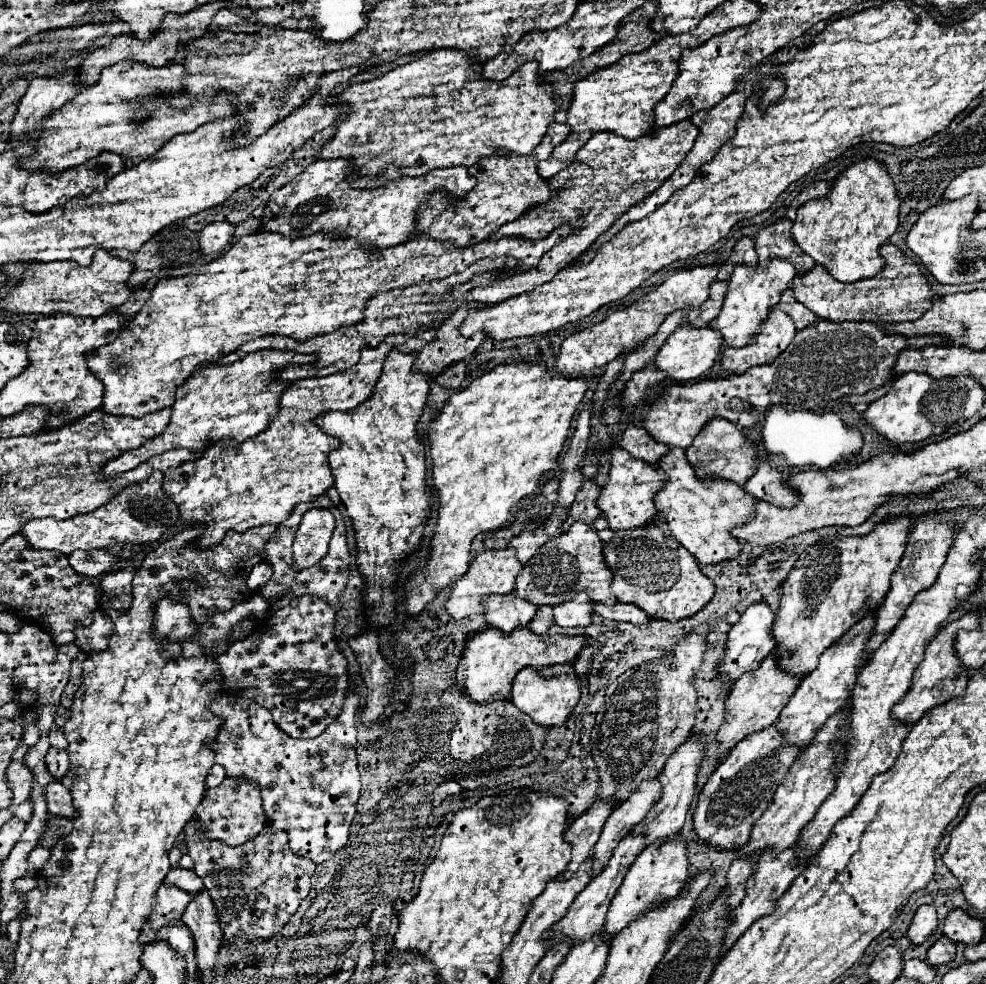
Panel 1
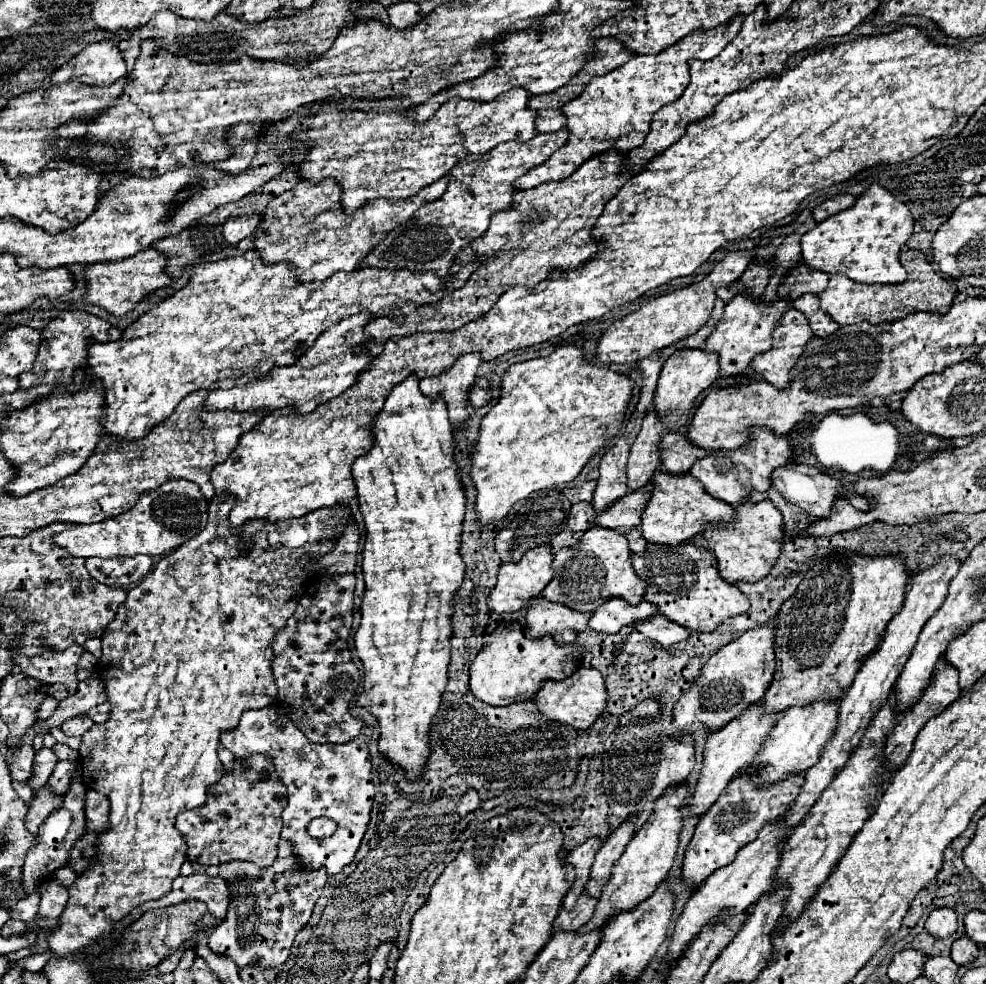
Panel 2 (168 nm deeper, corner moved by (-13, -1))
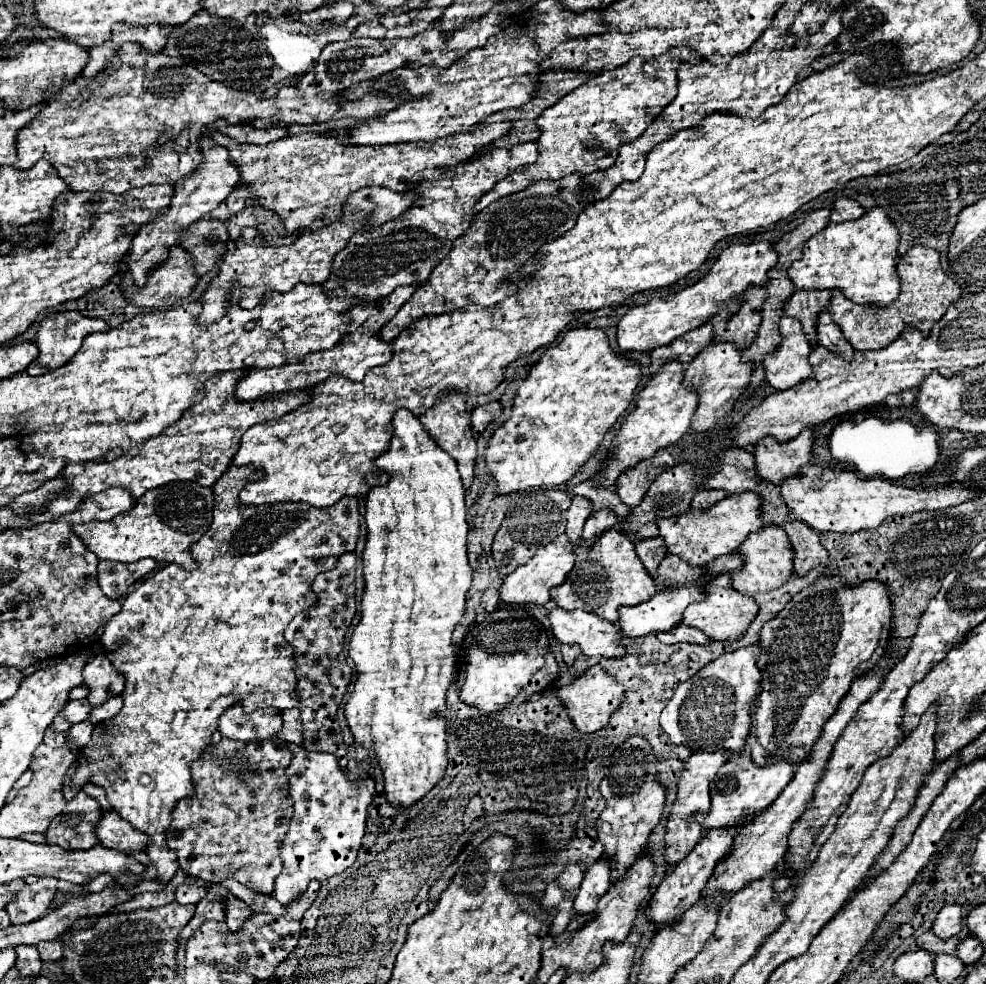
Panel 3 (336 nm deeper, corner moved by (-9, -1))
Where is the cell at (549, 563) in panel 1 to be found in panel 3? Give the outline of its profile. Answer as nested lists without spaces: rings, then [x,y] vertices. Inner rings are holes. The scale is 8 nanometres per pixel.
[[[615,529],[603,533],[595,547],[577,545],[575,555],[575,569],[569,573],[567,581],[559,585],[559,589],[551,591],[555,605],[561,609],[583,609],[615,623],[619,619],[619,607],[639,605],[643,601],[649,601],[657,593],[657,585],[639,561],[635,545],[629,541],[627,535]]]

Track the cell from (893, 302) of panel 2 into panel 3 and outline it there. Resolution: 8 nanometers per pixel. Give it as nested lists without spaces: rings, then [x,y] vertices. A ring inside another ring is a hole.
[[[915,247],[909,249],[897,263],[897,273],[901,281],[901,291],[899,297],[883,307],[867,307],[855,305],[853,301],[847,301],[843,293],[831,293],[831,309],[833,311],[833,321],[843,329],[847,341],[857,349],[857,351],[867,351],[867,349],[883,349],[889,343],[893,343],[905,327],[915,327],[919,329],[925,337],[929,335],[931,327],[943,317],[947,307],[961,297],[961,287],[941,269],[939,263],[939,253],[935,249],[927,247]]]

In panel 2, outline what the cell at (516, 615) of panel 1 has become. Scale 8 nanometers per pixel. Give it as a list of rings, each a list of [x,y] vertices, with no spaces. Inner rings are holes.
[[[533,597],[527,603],[527,635],[541,637],[541,635],[553,635],[557,631],[573,629],[573,631],[585,631],[587,619],[591,613],[579,613],[573,609],[567,609],[565,605],[547,601],[545,597]]]

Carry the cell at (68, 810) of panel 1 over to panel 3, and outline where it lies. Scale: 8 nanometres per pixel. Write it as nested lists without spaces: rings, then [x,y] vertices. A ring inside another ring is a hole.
[[[103,811],[103,817],[97,825],[97,835],[101,839],[101,845],[127,853],[139,853],[149,843],[149,835],[133,829],[131,823],[121,819],[115,811]]]

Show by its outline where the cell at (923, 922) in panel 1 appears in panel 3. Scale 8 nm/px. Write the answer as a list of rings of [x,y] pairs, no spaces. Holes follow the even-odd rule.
[[[945,905],[933,923],[933,933],[941,939],[949,939],[959,935],[961,931],[961,907],[959,905]]]

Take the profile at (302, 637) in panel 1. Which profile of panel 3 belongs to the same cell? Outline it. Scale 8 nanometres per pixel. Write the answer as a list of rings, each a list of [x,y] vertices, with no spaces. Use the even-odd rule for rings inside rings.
[[[347,553],[339,559],[339,565],[335,569],[319,575],[313,583],[317,603],[297,613],[285,629],[285,637],[293,645],[297,659],[295,673],[299,677],[297,695],[305,733],[305,749],[317,753],[333,753],[339,759],[339,765],[343,765],[341,769],[345,769],[347,765],[347,749],[341,737],[341,727],[337,723],[337,709],[351,683],[351,667],[347,665],[347,659],[343,655],[343,643],[347,627],[357,613],[355,565],[355,553]]]

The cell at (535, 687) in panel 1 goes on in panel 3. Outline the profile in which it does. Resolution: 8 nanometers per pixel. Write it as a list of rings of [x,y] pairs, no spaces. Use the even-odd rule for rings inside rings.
[[[589,667],[581,677],[561,687],[557,691],[557,697],[565,703],[571,721],[581,733],[595,733],[599,729],[605,729],[613,711],[619,709],[625,697],[625,687],[619,681],[615,681],[611,675],[607,675],[601,667]]]

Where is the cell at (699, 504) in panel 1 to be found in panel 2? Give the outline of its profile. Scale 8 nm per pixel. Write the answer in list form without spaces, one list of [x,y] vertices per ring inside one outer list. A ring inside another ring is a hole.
[[[743,501],[733,505],[733,517],[727,523],[717,523],[717,525],[707,525],[703,531],[703,537],[709,545],[709,549],[715,553],[717,565],[719,565],[719,575],[729,581],[759,581],[763,579],[769,571],[775,559],[779,557],[779,549],[783,543],[783,517],[775,509],[771,501]]]

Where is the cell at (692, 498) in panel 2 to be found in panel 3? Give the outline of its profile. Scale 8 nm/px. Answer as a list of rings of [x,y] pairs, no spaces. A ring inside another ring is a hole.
[[[747,491],[739,495],[729,495],[711,509],[699,513],[695,513],[695,509],[689,509],[687,513],[683,513],[683,517],[671,517],[659,521],[659,535],[665,539],[669,553],[681,557],[689,565],[705,565],[707,561],[719,555],[739,551],[747,535],[761,531],[763,519],[759,511],[761,511],[761,497],[757,493]]]

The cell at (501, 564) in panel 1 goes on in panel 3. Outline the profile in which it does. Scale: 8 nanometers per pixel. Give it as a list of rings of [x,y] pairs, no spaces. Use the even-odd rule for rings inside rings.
[[[559,535],[555,541],[551,541],[545,547],[539,547],[535,557],[531,557],[531,561],[519,569],[515,569],[507,579],[503,579],[501,585],[501,601],[505,603],[517,603],[517,605],[527,605],[527,603],[535,603],[535,605],[545,605],[551,601],[551,589],[559,587],[567,575],[571,573],[573,565],[575,565],[575,545],[569,543],[567,535]]]

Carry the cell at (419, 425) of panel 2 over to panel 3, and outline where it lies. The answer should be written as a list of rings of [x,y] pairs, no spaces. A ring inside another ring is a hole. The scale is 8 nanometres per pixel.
[[[399,409],[393,417],[393,429],[395,435],[391,439],[389,451],[383,453],[383,457],[379,457],[375,461],[375,465],[383,471],[387,471],[391,475],[389,483],[383,487],[373,487],[367,495],[367,545],[363,551],[363,571],[365,571],[365,593],[363,593],[363,601],[361,601],[361,623],[355,627],[351,643],[349,643],[349,657],[355,661],[357,665],[357,683],[353,687],[353,693],[345,705],[345,719],[347,725],[355,737],[355,759],[357,761],[365,761],[369,757],[375,757],[379,761],[379,767],[383,771],[383,779],[385,779],[385,797],[391,805],[395,807],[403,807],[409,809],[411,805],[415,805],[421,797],[425,797],[443,777],[445,777],[445,769],[449,765],[447,759],[447,727],[445,727],[445,697],[447,697],[447,689],[457,673],[457,659],[455,659],[455,647],[451,643],[451,633],[455,629],[455,625],[459,623],[463,609],[465,609],[465,595],[471,587],[471,567],[467,563],[467,521],[465,521],[465,495],[463,495],[463,483],[457,471],[455,461],[449,457],[449,453],[445,453],[443,449],[439,449],[439,445],[435,445],[435,441],[431,441],[431,437],[427,437],[427,431],[423,429],[423,425],[419,423],[419,419],[407,411],[407,409]]]

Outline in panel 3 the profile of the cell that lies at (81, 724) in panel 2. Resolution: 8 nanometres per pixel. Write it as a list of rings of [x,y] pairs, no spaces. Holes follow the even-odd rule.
[[[79,699],[79,701],[69,701],[67,707],[63,707],[63,715],[71,721],[71,723],[79,723],[83,719],[89,719],[91,713],[91,705],[87,699]]]

